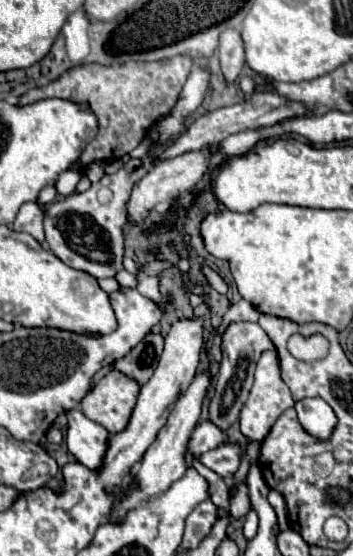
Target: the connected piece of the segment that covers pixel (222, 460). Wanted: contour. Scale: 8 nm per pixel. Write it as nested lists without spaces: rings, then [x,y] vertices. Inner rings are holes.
[[[223,443],[207,453],[201,455],[201,461],[219,473],[225,481],[231,481],[235,471],[239,469],[239,459],[241,459],[241,445],[239,443]]]

